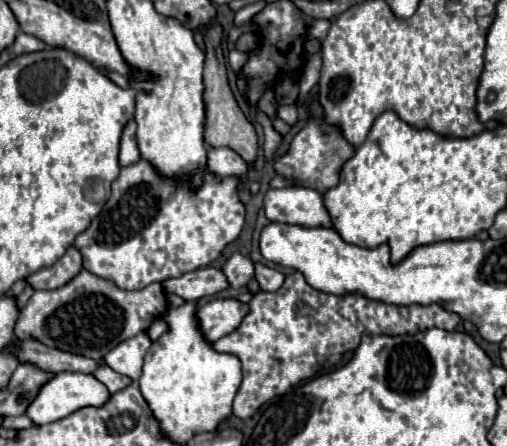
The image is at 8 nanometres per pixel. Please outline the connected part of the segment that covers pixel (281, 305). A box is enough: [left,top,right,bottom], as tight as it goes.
[213,271,461,419]

